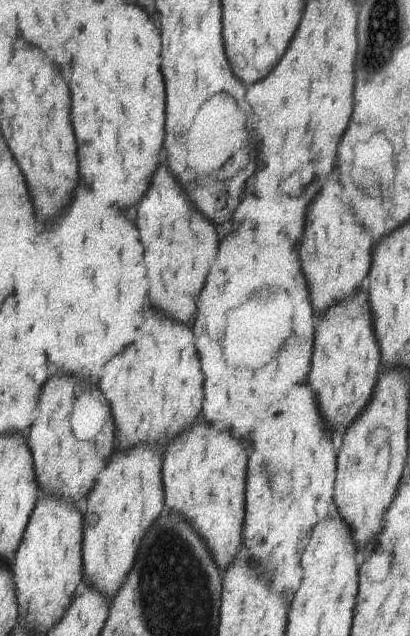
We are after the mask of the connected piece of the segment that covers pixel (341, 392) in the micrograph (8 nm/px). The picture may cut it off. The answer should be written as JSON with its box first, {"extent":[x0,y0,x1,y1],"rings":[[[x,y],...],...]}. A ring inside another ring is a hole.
{"extent":[310,291,382,427],"rings":[[[358,291],[352,299],[343,299],[316,322],[316,355],[312,363],[310,383],[318,391],[320,409],[330,427],[348,427],[354,419],[364,415],[379,385],[382,355],[374,331],[369,295]],[[350,311],[350,313],[348,313]],[[348,321],[348,323],[346,323]]]}

